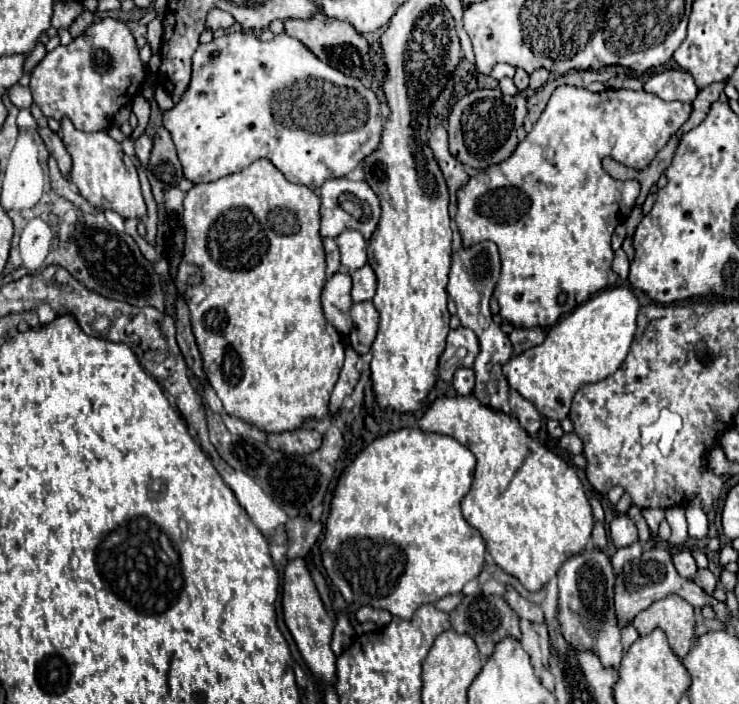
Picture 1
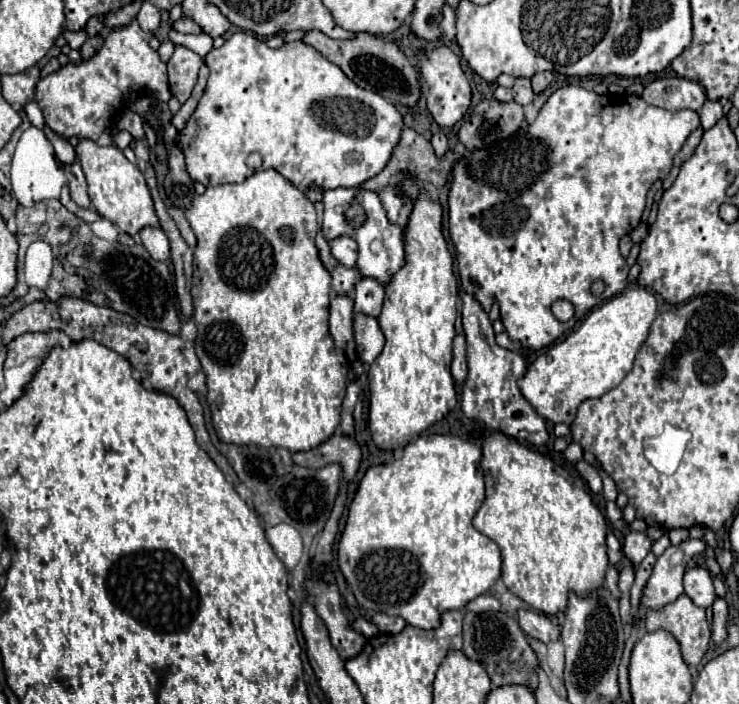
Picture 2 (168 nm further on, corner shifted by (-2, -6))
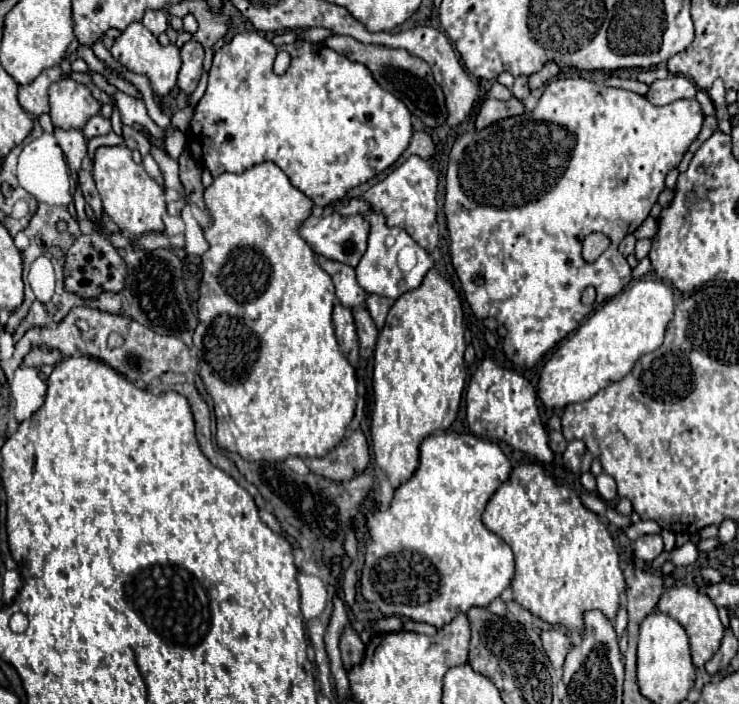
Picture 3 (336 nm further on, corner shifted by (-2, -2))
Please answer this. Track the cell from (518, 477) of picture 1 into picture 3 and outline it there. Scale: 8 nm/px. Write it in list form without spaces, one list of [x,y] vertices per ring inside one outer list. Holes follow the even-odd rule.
[[[521,462],[513,466],[509,480],[489,498],[483,512],[483,524],[501,536],[515,554],[515,574],[511,580],[513,598],[549,624],[577,628],[583,632],[583,610],[601,610],[609,620],[615,618],[619,596],[625,592],[625,578],[619,568],[619,554],[607,526],[599,516],[585,508],[579,494],[565,482],[551,476],[543,464]]]

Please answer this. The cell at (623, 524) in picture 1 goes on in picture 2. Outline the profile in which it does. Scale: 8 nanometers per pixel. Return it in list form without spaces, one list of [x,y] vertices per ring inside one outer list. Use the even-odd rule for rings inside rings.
[[[629,532],[623,542],[623,554],[637,566],[651,550],[653,540],[647,536],[647,532]]]

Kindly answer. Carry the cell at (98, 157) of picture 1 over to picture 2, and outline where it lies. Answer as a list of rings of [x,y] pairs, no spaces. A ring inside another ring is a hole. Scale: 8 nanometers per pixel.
[[[81,140],[75,152],[87,178],[91,204],[103,218],[113,222],[121,232],[129,236],[137,236],[137,232],[145,226],[159,226],[159,218],[155,214],[153,198],[143,172],[131,164],[117,146],[101,148],[93,140]]]

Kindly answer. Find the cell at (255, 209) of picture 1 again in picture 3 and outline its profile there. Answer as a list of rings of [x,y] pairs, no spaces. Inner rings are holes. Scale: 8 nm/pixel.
[[[265,162],[259,166],[253,166],[245,170],[243,174],[221,174],[213,180],[213,184],[205,190],[205,204],[207,212],[211,216],[211,224],[203,228],[205,238],[209,242],[209,250],[201,256],[201,286],[199,286],[199,324],[193,334],[193,344],[199,352],[199,374],[205,384],[205,390],[213,398],[215,418],[217,418],[217,444],[229,452],[237,452],[245,460],[267,460],[277,462],[285,460],[287,456],[323,456],[331,446],[337,446],[345,434],[347,424],[353,418],[355,412],[355,398],[357,398],[357,380],[355,370],[349,364],[349,360],[339,350],[339,344],[335,340],[335,330],[331,322],[331,310],[335,304],[335,288],[331,282],[331,276],[315,262],[315,254],[311,246],[299,236],[299,228],[303,222],[311,216],[313,202],[297,190],[289,178],[283,174],[283,170],[273,164]]]

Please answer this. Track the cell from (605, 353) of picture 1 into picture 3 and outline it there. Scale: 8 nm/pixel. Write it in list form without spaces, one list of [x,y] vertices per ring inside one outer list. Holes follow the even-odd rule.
[[[645,278],[629,286],[629,290],[611,298],[603,308],[595,310],[571,336],[567,336],[555,354],[545,360],[537,394],[547,410],[561,410],[567,404],[591,400],[599,390],[627,376],[633,364],[647,352],[663,344],[663,334],[673,318],[673,292],[655,278]]]

